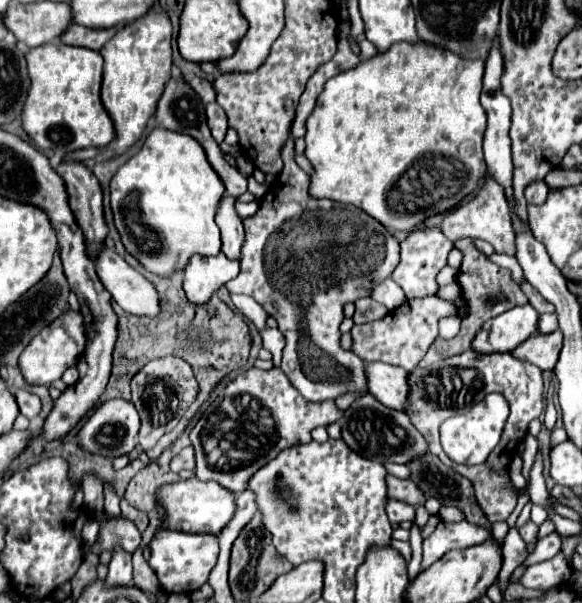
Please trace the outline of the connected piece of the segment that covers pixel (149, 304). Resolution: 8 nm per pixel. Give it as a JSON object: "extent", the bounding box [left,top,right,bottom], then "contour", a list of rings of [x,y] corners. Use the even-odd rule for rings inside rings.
{"extent":[95,248,161,318],"contour":[[[105,248],[95,258],[95,266],[101,284],[125,312],[151,318],[161,314],[161,300],[153,282],[133,270],[115,250]]]}

